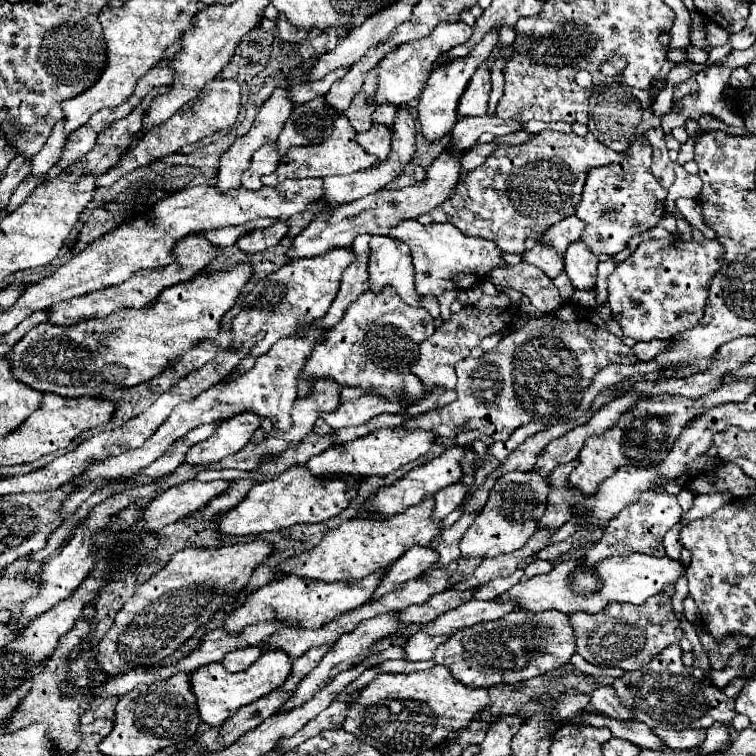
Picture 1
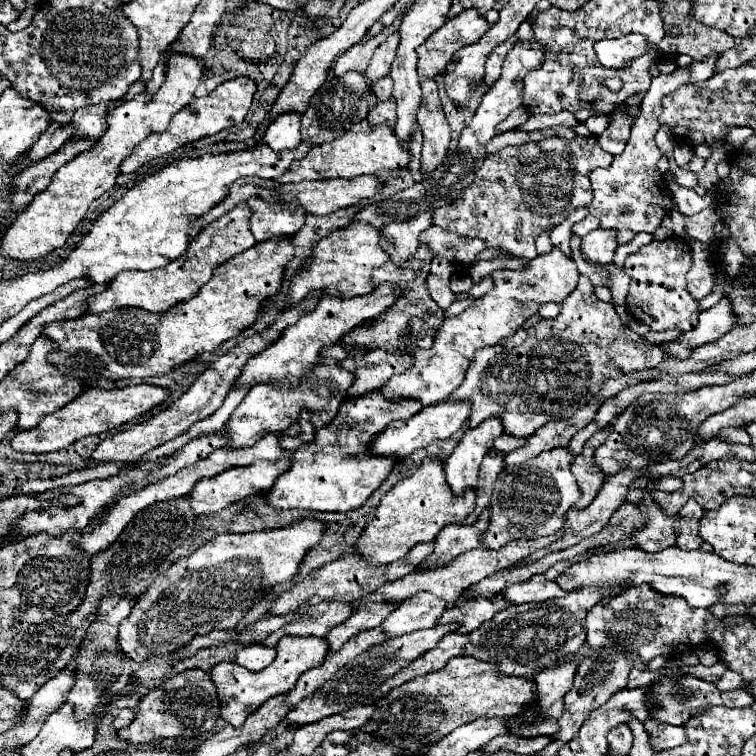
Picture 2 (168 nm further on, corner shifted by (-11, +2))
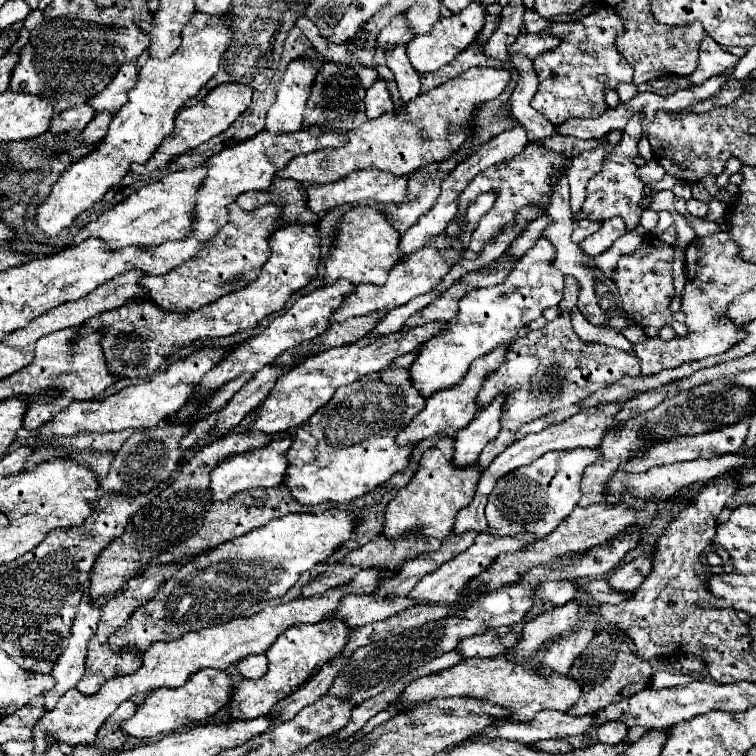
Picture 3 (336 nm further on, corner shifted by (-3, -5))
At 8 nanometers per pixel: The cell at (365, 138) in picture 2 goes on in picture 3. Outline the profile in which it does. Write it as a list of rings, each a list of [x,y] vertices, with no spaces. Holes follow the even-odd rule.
[[[471,68],[431,92],[419,94],[407,104],[407,108],[401,108],[399,112],[393,110],[389,116],[379,116],[377,120],[369,120],[361,128],[351,130],[343,146],[323,148],[309,156],[295,156],[295,160],[287,164],[287,170],[281,170],[277,175],[297,182],[329,184],[343,180],[343,176],[357,170],[381,170],[391,172],[393,176],[407,176],[423,164],[447,160],[469,136],[471,118],[477,104],[499,96],[509,84],[509,78],[511,76],[507,70]]]

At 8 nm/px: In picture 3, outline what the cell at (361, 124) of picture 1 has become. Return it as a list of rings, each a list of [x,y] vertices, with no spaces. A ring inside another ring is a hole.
[[[399,14],[379,32],[377,42],[375,42],[373,60],[377,64],[387,64],[387,52],[393,50],[397,44],[407,44],[409,40],[411,40],[411,32],[407,30],[405,16]]]

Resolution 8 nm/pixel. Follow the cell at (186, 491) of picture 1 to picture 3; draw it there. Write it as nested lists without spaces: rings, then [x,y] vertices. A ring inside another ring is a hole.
[[[285,438],[285,440],[275,440],[271,444],[267,444],[265,448],[259,450],[249,450],[243,454],[235,454],[231,458],[227,458],[225,462],[221,462],[219,466],[213,468],[211,472],[211,494],[213,500],[217,502],[227,502],[231,496],[235,496],[235,492],[241,490],[251,490],[251,488],[273,488],[279,486],[283,480],[283,474],[287,470],[287,450],[291,446],[293,438]]]

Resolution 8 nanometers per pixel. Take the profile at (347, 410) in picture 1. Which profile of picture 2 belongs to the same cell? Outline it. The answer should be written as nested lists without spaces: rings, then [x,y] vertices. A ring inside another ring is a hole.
[[[557,247],[549,253],[537,255],[535,259],[525,263],[523,271],[497,269],[491,273],[493,289],[477,299],[463,313],[449,317],[439,327],[439,337],[435,337],[435,345],[423,353],[415,353],[415,365],[407,369],[407,373],[391,377],[387,385],[381,387],[385,397],[413,397],[423,405],[433,405],[437,401],[449,399],[449,395],[463,383],[465,373],[473,361],[477,349],[485,345],[499,345],[531,317],[537,313],[539,305],[553,301],[563,303],[569,293],[577,287],[577,265]]]

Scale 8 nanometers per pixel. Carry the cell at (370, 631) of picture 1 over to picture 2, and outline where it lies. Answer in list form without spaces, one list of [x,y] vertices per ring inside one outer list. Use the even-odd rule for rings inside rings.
[[[419,591],[419,593],[411,595],[407,601],[403,601],[399,605],[399,609],[395,609],[395,613],[391,613],[383,621],[381,627],[385,629],[389,639],[399,637],[403,633],[417,631],[417,629],[429,629],[429,627],[437,625],[445,607],[447,607],[447,603],[441,597]]]

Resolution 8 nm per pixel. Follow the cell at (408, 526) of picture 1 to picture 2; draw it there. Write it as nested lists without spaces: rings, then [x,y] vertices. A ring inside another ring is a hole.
[[[425,457],[411,477],[405,477],[399,481],[399,485],[393,485],[393,489],[381,497],[377,515],[355,541],[355,549],[367,557],[371,565],[389,565],[397,559],[403,559],[415,543],[433,541],[445,525],[463,523],[473,513],[473,509],[475,487],[467,489],[461,497],[453,495],[445,479],[443,459]]]

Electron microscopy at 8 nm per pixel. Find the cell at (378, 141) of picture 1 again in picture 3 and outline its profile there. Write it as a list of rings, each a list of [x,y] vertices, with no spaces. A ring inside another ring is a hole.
[[[379,78],[371,88],[367,88],[367,96],[365,96],[365,114],[369,120],[379,118],[385,112],[393,110],[393,102],[389,96],[389,90],[385,86],[385,82]]]

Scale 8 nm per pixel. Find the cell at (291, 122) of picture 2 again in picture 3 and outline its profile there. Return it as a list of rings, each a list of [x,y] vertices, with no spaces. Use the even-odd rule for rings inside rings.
[[[319,54],[311,56],[311,62],[305,58],[293,60],[277,90],[277,100],[267,112],[267,126],[265,130],[271,134],[295,132],[301,130],[305,102],[309,98],[309,88],[313,78],[321,66]]]

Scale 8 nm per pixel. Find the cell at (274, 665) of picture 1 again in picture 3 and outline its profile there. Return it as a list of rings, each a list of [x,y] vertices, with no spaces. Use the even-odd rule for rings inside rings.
[[[321,620],[319,624],[303,624],[303,626],[287,628],[287,632],[283,632],[283,636],[279,636],[275,644],[265,652],[269,660],[267,674],[259,680],[244,678],[233,688],[229,702],[231,720],[235,720],[237,712],[245,716],[241,720],[267,716],[267,712],[273,708],[275,702],[295,692],[303,682],[307,682],[315,672],[319,672],[319,668],[327,660],[335,658],[343,650],[349,632],[351,628],[347,628],[347,624],[341,620]]]

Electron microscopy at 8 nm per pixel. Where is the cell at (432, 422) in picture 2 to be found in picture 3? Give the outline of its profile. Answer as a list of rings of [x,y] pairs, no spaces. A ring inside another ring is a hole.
[[[495,348],[495,352],[491,352],[491,354],[475,360],[475,364],[471,364],[467,376],[465,376],[455,388],[447,388],[447,390],[441,390],[441,392],[433,394],[433,396],[427,400],[425,408],[397,434],[395,442],[399,442],[399,446],[411,446],[411,444],[417,444],[419,440],[437,436],[437,434],[441,434],[443,430],[449,430],[449,432],[455,434],[457,430],[465,428],[465,426],[475,418],[475,414],[477,414],[475,398],[477,398],[477,392],[479,392],[485,376],[491,374],[491,372],[495,372],[495,370],[501,366],[505,352],[507,352],[507,348]]]

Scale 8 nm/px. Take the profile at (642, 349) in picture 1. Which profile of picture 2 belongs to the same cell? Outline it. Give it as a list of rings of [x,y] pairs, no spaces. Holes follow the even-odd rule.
[[[723,297],[717,305],[703,311],[699,317],[699,325],[695,329],[683,333],[683,337],[679,341],[683,341],[683,345],[695,349],[699,345],[717,341],[727,331],[731,331],[735,325],[737,325],[737,315],[731,307],[731,299]]]

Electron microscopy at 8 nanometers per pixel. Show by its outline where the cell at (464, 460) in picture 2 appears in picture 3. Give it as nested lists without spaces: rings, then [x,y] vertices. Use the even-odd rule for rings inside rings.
[[[497,396],[487,408],[483,408],[475,420],[459,430],[455,434],[455,454],[453,454],[453,466],[457,468],[467,468],[473,466],[491,440],[499,434],[499,418],[501,418],[501,408],[503,408],[505,396]]]

